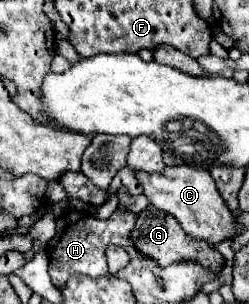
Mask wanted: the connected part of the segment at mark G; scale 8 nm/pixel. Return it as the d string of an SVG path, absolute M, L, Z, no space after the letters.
M147 206L139 216L137 216L137 224L133 228L133 244L139 252L151 256L153 260L157 260L161 266L167 266L167 264L173 264L177 260L195 260L203 266L209 266L213 272L219 272L221 266L223 266L223 256L219 252L215 252L211 248L211 244L203 242L203 240L195 240L193 236L187 236L181 228L181 224L171 216L171 214L165 214L161 210L157 210L155 206Z

